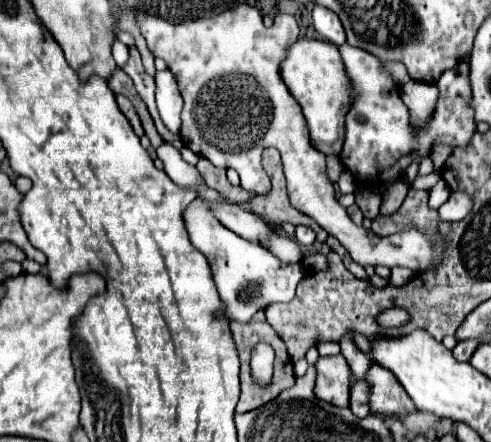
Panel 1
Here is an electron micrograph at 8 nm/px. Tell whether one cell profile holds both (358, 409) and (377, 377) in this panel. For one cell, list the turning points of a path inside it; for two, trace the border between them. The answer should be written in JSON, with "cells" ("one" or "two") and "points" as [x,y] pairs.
{"cells":"two","points":[[365,379],[368,381],[368,402],[372,412]]}

